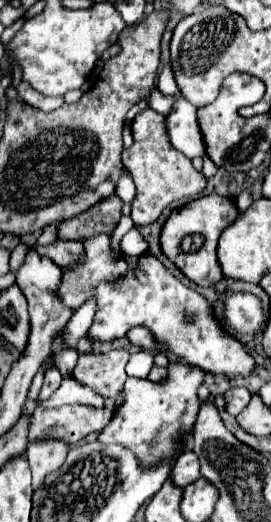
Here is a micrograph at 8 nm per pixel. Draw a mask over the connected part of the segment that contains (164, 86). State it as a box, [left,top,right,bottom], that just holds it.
[157,62,179,95]

